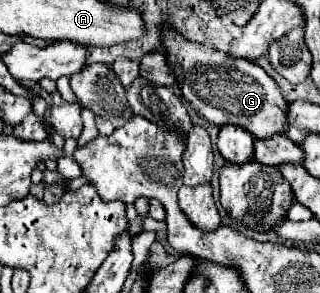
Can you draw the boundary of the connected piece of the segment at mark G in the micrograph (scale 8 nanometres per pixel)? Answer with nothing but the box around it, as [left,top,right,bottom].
[162,26,288,138]

